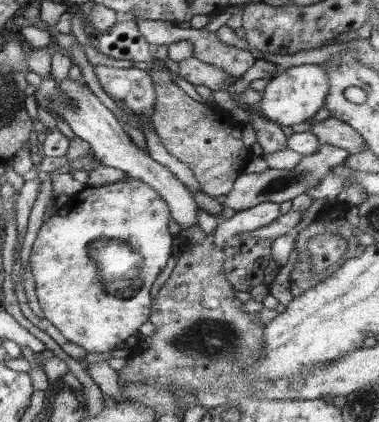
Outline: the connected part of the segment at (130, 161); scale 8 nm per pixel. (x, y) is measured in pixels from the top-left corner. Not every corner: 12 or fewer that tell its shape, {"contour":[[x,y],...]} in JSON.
{"contour":[[49,71],[31,91],[39,111],[89,143],[93,161],[155,189],[171,223],[199,207],[133,143],[85,81]]}

